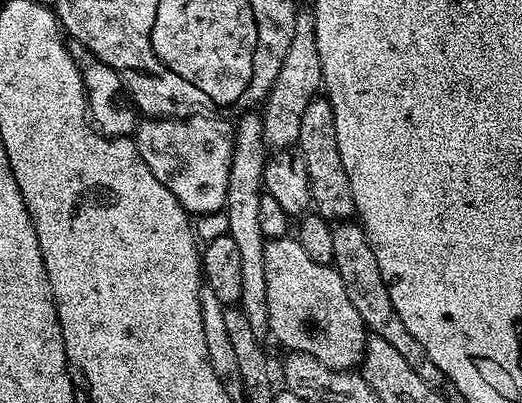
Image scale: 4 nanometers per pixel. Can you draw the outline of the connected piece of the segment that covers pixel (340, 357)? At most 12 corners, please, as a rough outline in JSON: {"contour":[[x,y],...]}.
{"contour":[[292,236],[265,241],[271,337],[331,370],[370,334],[338,276]]}

